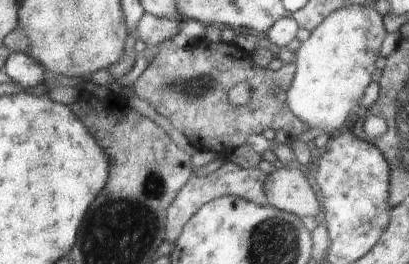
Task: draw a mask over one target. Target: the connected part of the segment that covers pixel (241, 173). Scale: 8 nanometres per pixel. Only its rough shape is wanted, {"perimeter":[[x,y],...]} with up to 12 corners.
{"perimeter":[[225,159],[209,176],[194,173],[166,213],[175,243],[202,205],[237,196],[267,206],[268,174]]}

